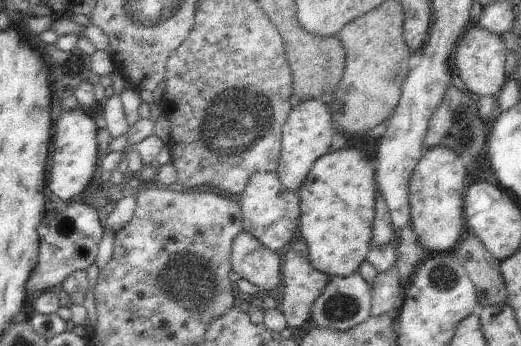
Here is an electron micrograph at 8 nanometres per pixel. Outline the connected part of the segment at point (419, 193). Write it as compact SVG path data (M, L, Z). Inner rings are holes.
M437 145L423 154L417 163L409 185L411 204L411 228L419 236L421 247L429 251L429 255L456 252L461 233L463 233L463 205L467 183L467 168L462 156L443 145Z

